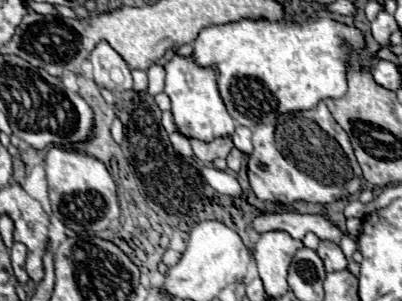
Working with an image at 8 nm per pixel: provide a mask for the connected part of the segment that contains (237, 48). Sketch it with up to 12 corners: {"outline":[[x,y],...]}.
{"outline":[[210,26],[194,62],[246,126],[346,94],[354,26]]}

